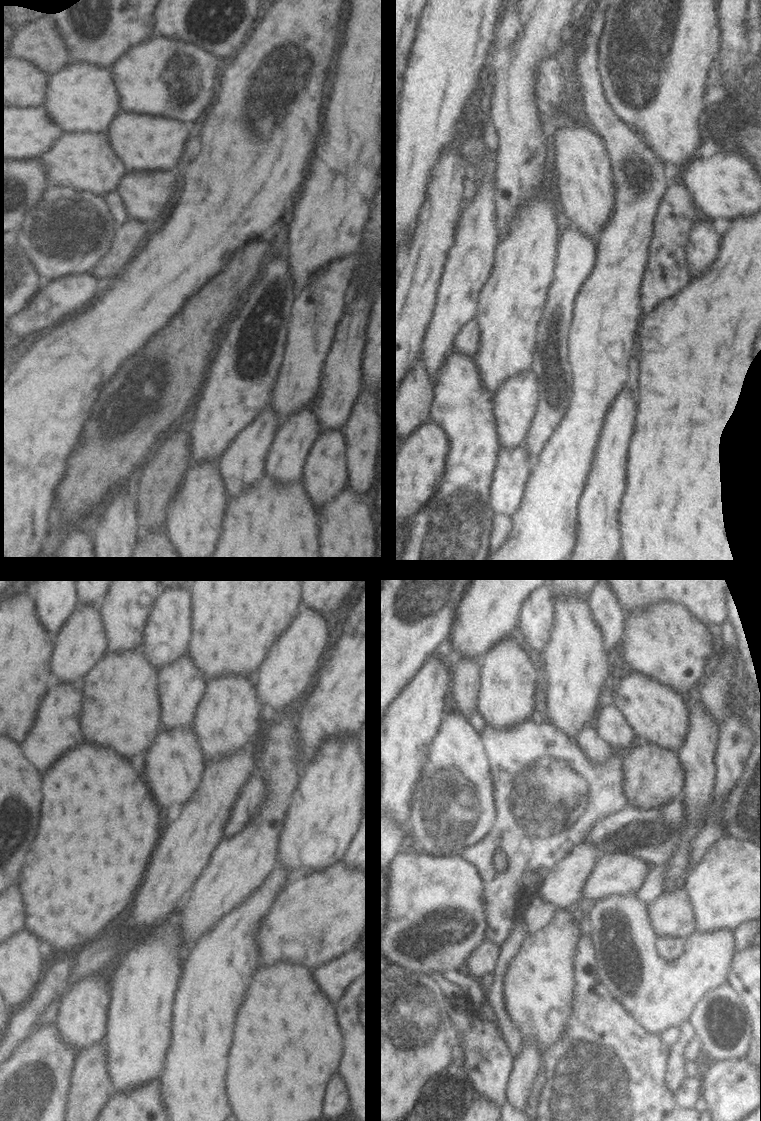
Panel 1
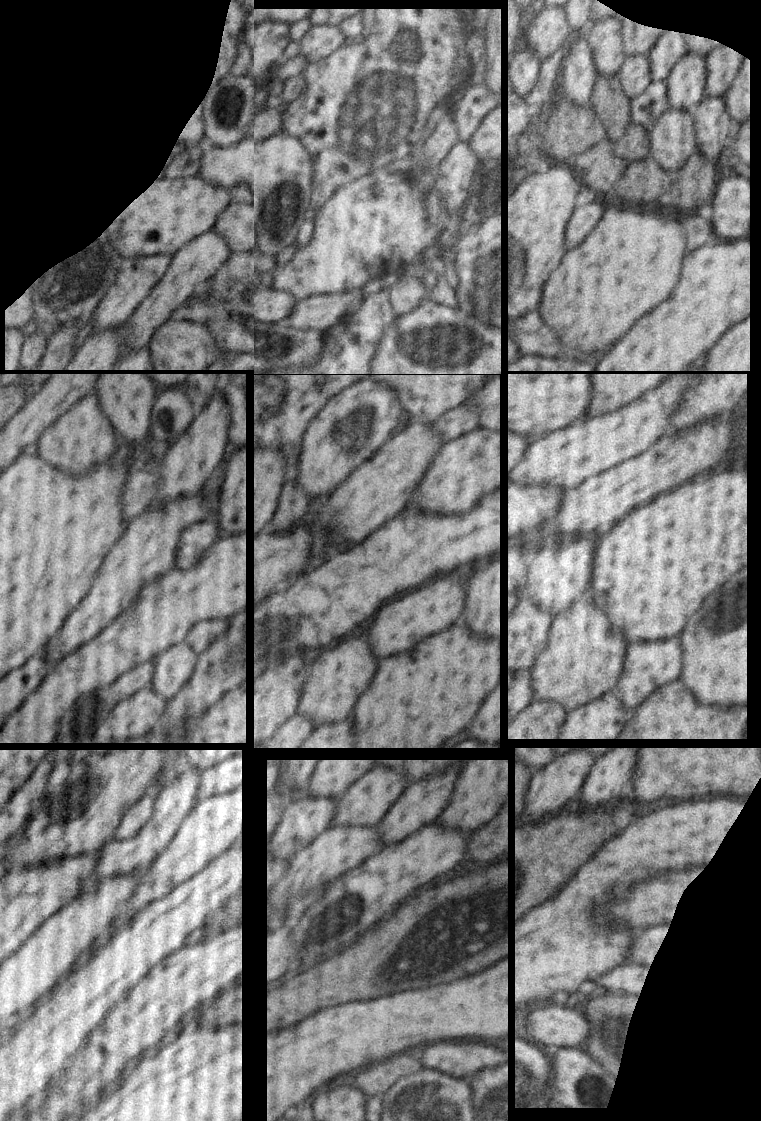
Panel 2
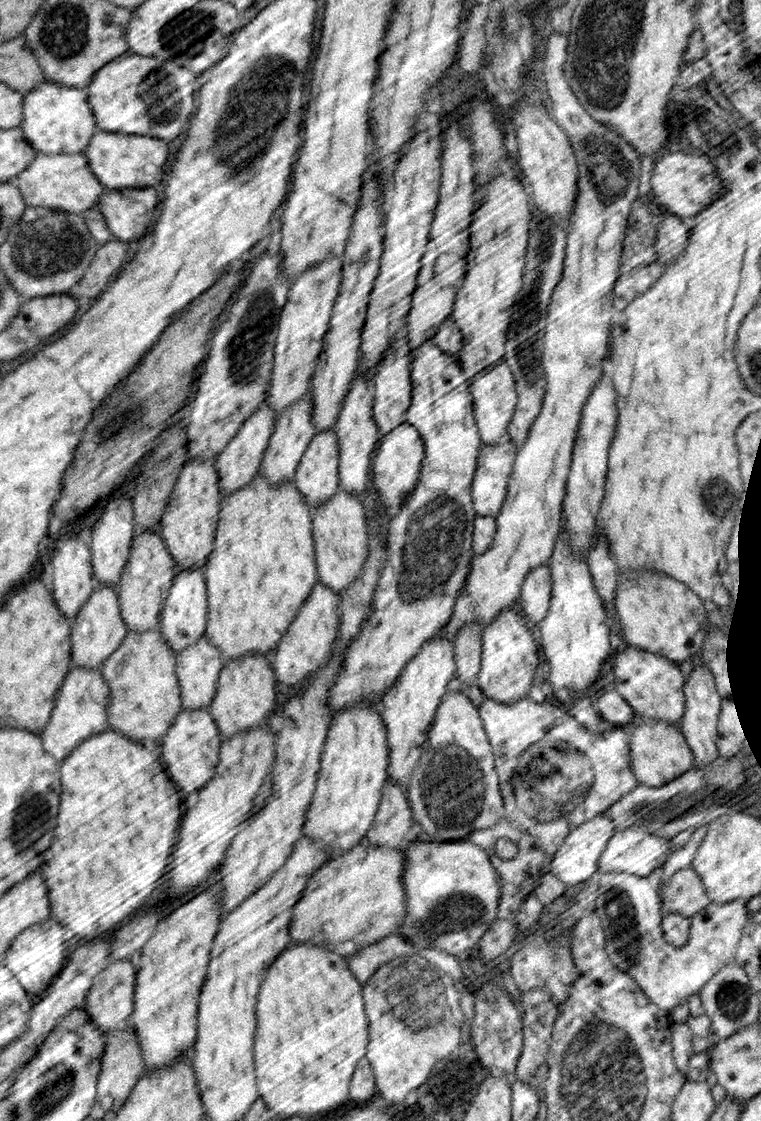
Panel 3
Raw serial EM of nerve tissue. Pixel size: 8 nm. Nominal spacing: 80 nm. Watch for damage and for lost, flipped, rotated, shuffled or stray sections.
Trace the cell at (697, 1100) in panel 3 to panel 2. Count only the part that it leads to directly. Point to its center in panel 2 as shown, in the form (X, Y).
(321, 40)

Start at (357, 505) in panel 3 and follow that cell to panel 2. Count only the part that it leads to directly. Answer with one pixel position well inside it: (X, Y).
(337, 676)

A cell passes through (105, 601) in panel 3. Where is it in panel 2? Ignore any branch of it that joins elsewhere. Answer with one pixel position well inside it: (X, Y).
(589, 728)

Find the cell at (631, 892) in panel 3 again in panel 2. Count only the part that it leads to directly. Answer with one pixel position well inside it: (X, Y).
(272, 179)

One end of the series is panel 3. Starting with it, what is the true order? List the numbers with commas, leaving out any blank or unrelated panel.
3, 1, 2

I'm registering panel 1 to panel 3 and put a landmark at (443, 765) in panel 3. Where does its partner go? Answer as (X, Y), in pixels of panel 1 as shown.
(442, 780)

